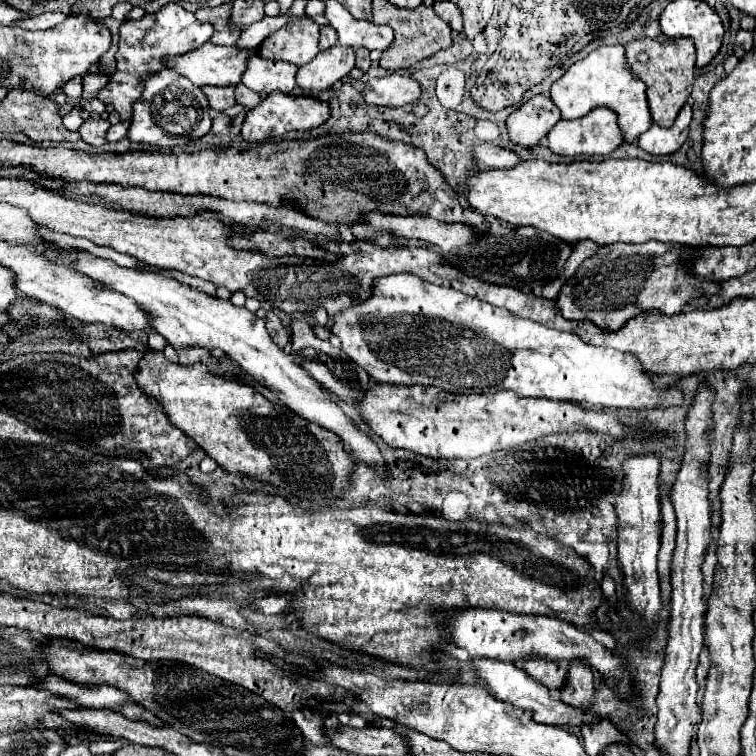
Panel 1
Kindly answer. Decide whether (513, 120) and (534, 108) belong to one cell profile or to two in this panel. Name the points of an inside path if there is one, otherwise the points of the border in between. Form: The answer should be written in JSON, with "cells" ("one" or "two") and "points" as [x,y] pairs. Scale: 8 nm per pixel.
{"cells":"one","points":[[528,122]]}

